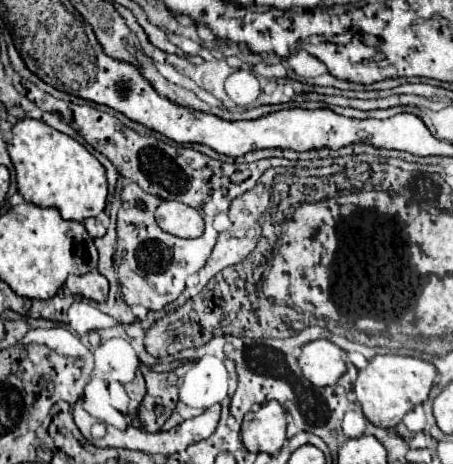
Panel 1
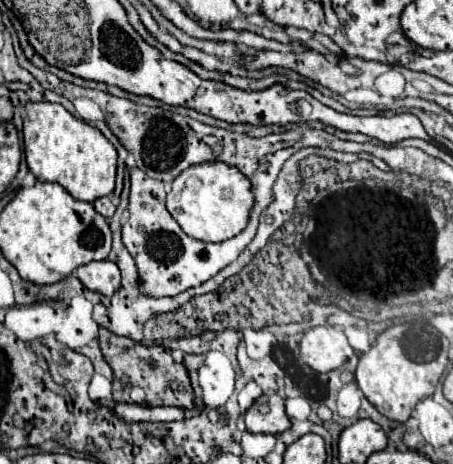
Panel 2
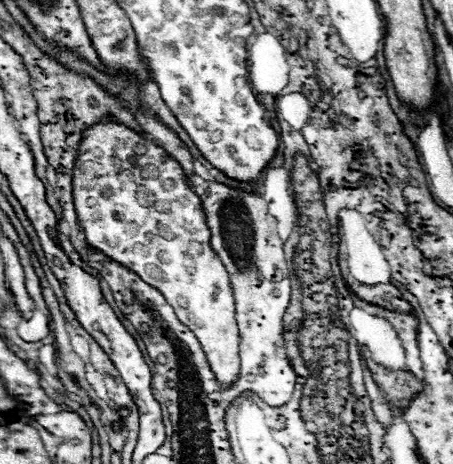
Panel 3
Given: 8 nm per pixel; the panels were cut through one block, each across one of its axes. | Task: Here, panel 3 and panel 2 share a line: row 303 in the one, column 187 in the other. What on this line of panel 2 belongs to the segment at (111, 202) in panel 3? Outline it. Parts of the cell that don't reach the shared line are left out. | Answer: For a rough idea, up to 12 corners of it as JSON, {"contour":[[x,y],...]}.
{"contour":[[222,160],[182,170],[166,208],[188,236],[248,224],[252,180]]}

